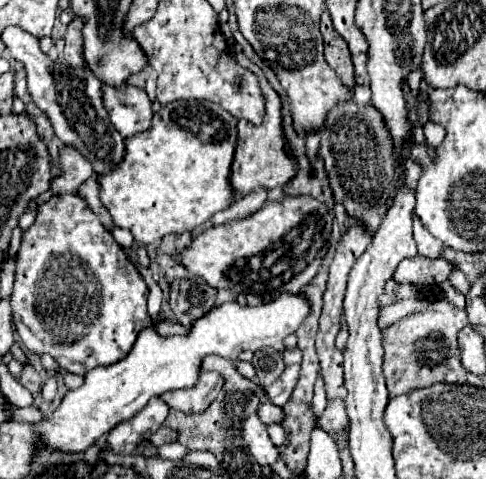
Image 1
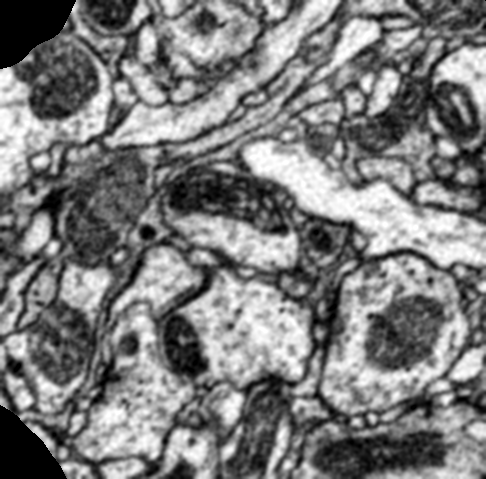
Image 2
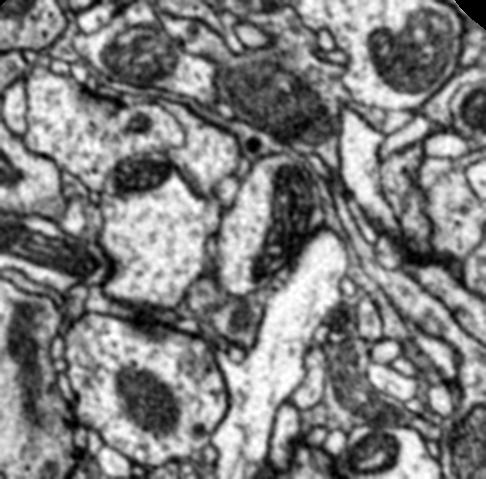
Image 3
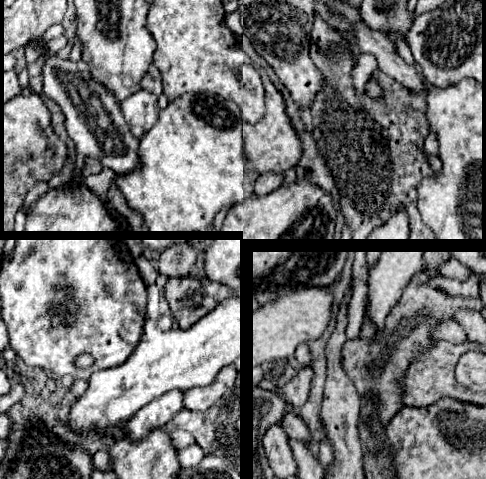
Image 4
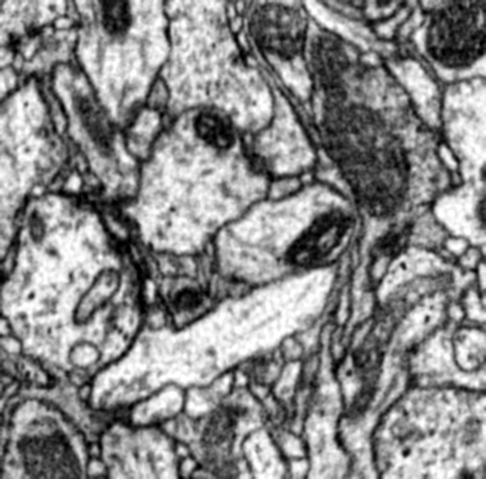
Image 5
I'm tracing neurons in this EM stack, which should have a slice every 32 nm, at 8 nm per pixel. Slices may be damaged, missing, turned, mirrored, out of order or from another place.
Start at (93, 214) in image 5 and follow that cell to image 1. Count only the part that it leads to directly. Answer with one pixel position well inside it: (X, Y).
(76, 296)

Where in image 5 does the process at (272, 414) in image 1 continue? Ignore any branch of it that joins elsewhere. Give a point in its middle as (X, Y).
(293, 448)

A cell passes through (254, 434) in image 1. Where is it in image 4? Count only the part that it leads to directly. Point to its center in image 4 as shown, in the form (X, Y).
(277, 443)

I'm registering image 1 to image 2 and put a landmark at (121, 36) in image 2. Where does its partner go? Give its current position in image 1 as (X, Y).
(476, 282)

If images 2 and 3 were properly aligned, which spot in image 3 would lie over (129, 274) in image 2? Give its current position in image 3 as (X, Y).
(210, 125)

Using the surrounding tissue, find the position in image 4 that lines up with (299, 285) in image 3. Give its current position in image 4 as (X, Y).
(267, 320)

